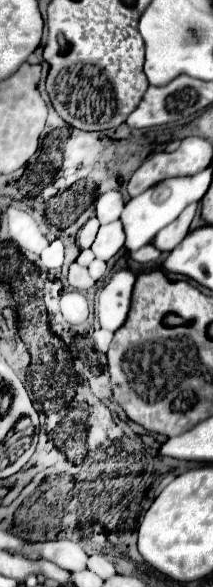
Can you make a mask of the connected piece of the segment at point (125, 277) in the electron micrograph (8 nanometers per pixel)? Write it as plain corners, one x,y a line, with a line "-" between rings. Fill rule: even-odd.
127,270
115,273
108,285
98,293
96,315
104,329
116,331
124,325
130,311
130,297
136,276

